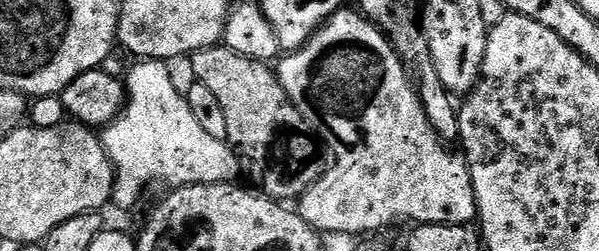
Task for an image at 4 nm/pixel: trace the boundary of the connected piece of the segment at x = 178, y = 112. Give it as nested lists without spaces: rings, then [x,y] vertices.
[[[139,60],[134,64],[125,77],[126,105],[101,134],[105,152],[115,165],[112,203],[129,210],[154,182],[168,182],[171,188],[230,183],[239,170],[236,151],[202,130],[201,123],[189,112],[184,91],[175,87],[175,78],[167,67],[170,65],[163,60]]]

